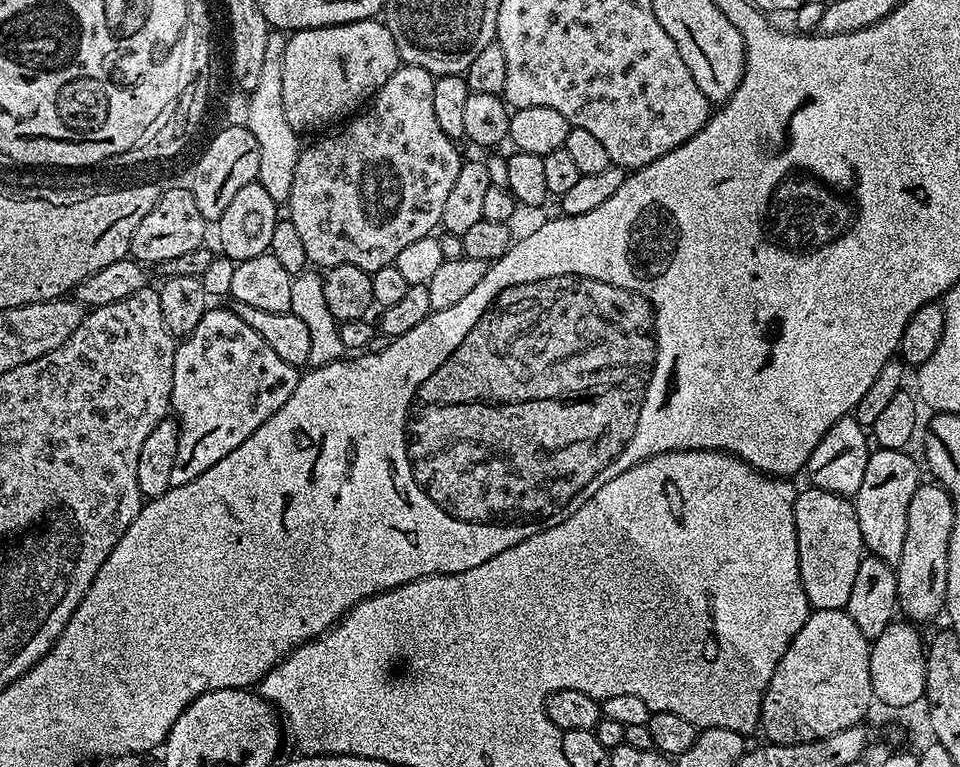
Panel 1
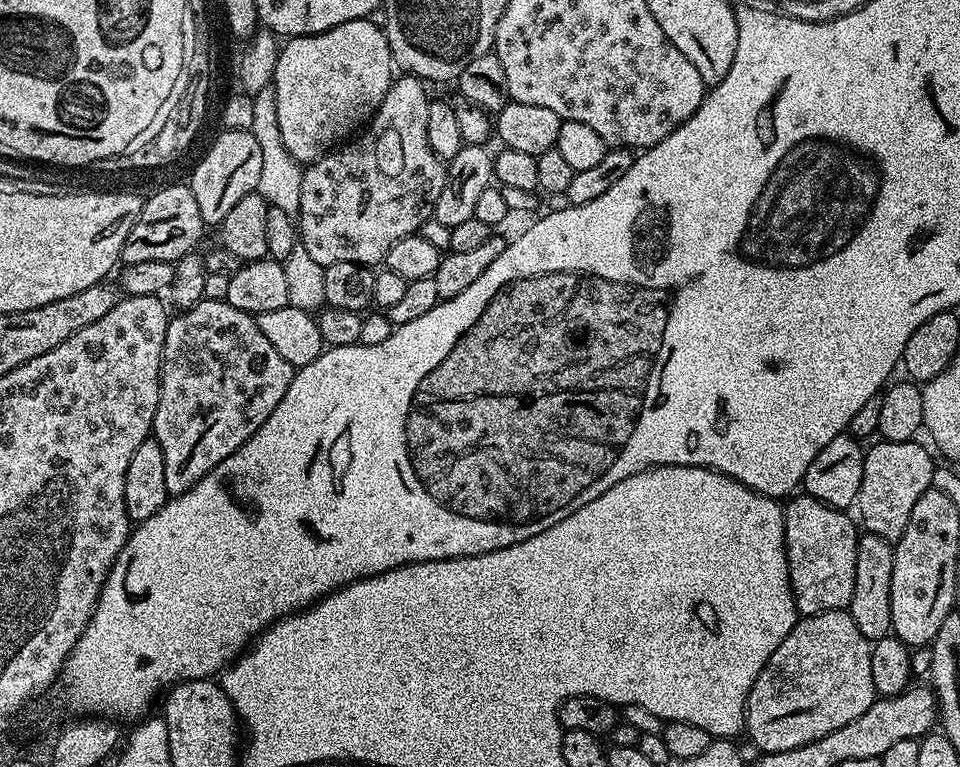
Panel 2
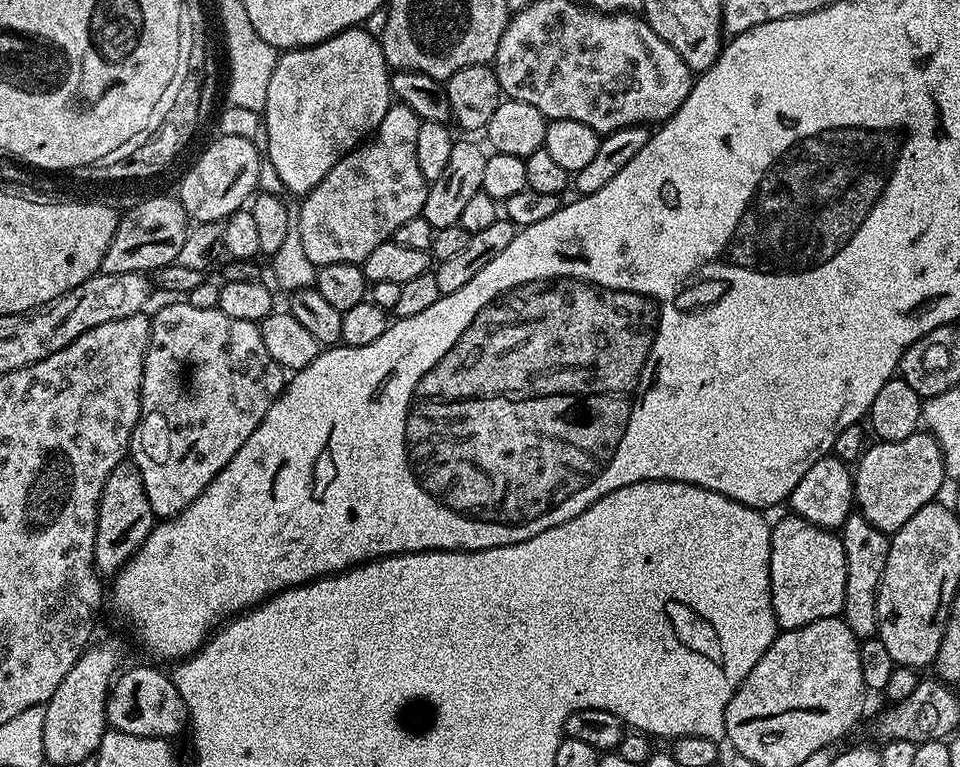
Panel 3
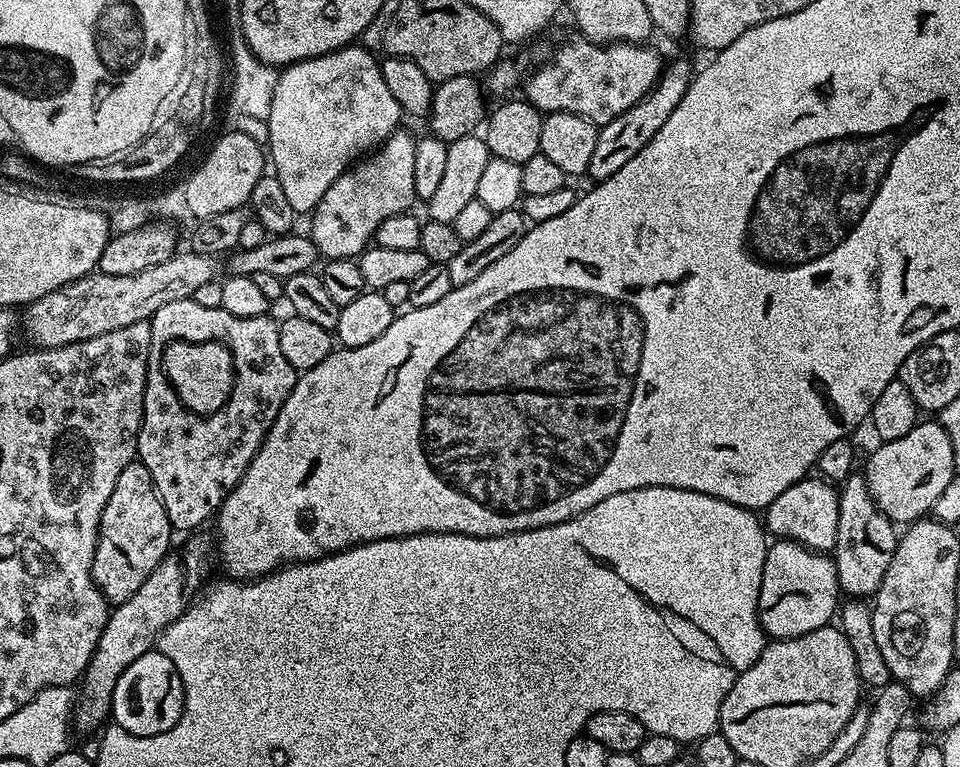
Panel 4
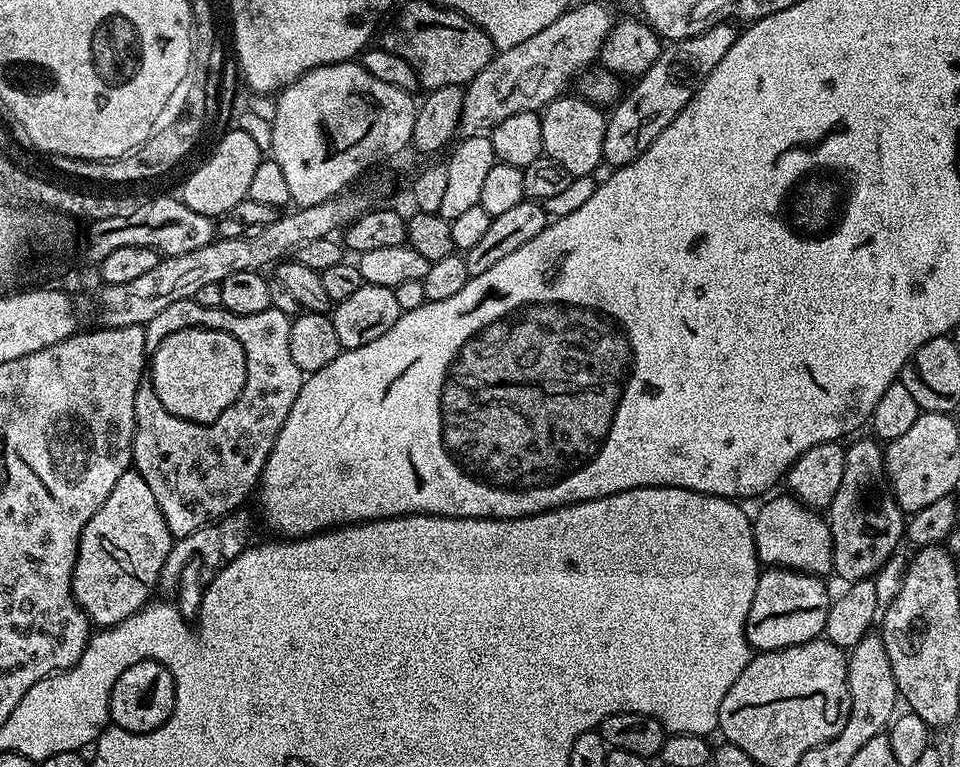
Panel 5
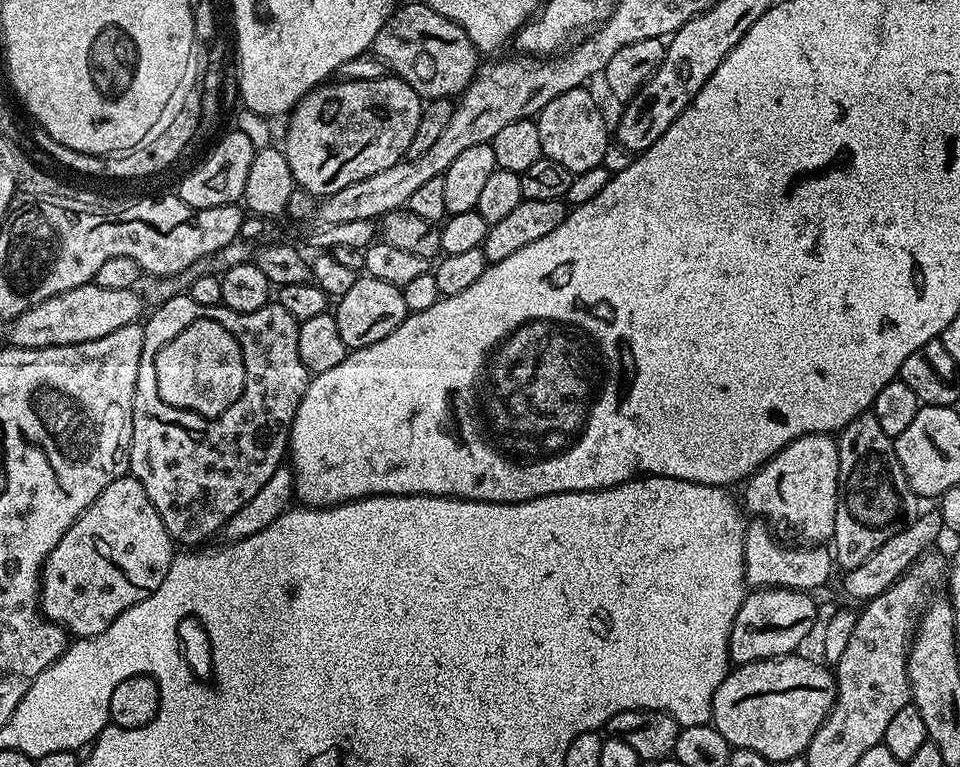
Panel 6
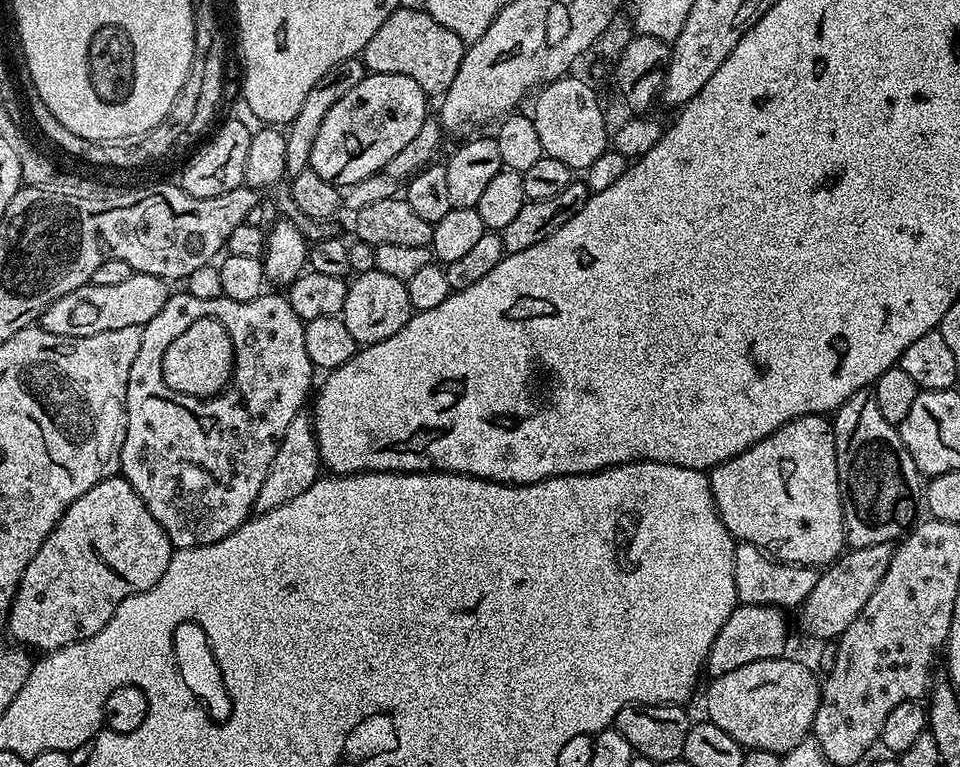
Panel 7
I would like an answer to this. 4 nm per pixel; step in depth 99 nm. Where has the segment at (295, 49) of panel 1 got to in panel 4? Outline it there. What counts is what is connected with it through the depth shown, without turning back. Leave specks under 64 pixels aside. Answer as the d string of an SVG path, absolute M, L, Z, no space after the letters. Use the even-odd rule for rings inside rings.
M360 46L339 48L297 64L287 65L277 75L270 114L267 120L269 138L266 145L276 180L282 184L287 201L296 214L311 213L322 194L334 186L334 178L342 175L357 160L389 140L401 127L402 111L390 87L382 78L381 61Z

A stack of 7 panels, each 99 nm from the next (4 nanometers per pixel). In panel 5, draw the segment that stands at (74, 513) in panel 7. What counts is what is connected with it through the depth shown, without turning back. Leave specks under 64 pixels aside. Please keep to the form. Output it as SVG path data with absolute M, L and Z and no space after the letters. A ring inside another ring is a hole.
M129 470L114 482L114 490L110 490L110 498L98 506L94 518L86 522L80 535L76 561L72 571L72 596L76 605L88 615L89 621L101 629L113 628L139 612L145 604L153 599L152 591L161 583L163 563L166 562L174 541L171 530L166 526L166 518L154 499L150 486L146 486L146 478L135 470Z

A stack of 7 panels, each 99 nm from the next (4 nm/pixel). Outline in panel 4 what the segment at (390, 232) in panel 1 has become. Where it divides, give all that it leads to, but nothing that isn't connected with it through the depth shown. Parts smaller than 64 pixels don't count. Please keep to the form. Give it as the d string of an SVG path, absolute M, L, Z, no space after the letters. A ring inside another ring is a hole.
M404 131L393 132L389 140L357 160L341 176L334 178L334 186L322 194L318 206L312 209L310 237L325 261L359 257L375 241L378 226L382 226L386 218L394 218L394 214L409 211L413 207L411 204L417 203L414 190L417 137Z

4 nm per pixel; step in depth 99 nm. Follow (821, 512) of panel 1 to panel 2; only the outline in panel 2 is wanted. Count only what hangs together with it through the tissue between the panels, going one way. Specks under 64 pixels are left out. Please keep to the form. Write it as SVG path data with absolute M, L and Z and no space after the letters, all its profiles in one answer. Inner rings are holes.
M807 494L793 495L783 509L784 549L797 613L806 617L847 609L854 594L857 521L852 521L847 511L832 508Z

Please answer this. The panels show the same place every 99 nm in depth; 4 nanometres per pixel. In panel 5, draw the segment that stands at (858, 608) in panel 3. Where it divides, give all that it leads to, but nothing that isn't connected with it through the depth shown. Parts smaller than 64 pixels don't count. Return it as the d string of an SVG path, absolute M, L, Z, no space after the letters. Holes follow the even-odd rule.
M875 439L855 440L851 441L852 445L847 445L842 483L838 486L838 494L834 494L832 503L826 509L826 519L832 531L832 566L835 575L840 575L845 582L875 577L875 572L891 558L892 551L899 546L900 540L902 544L906 536L906 514L900 509L884 470L884 448Z

